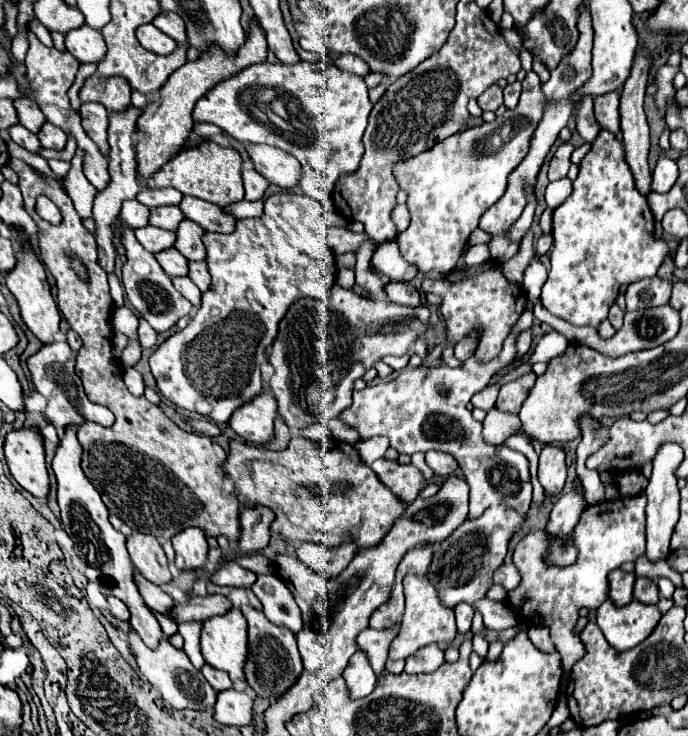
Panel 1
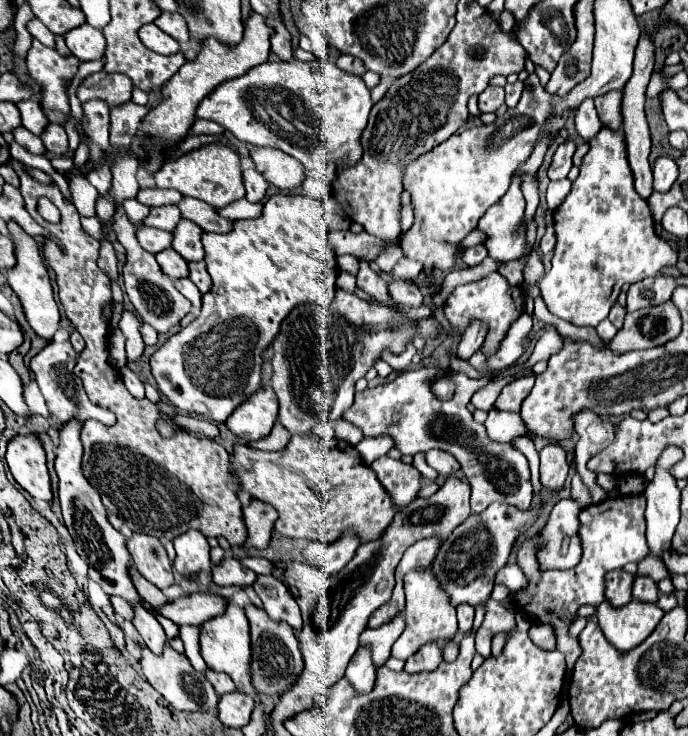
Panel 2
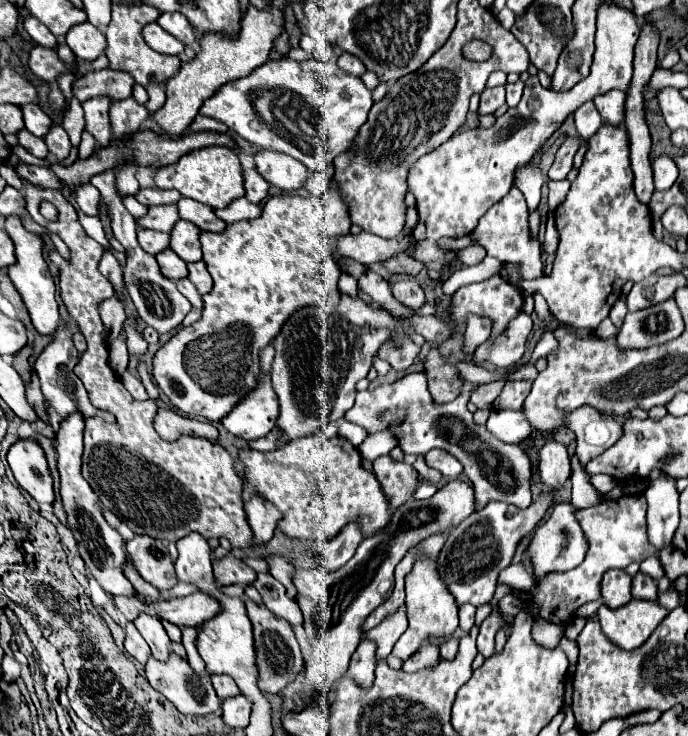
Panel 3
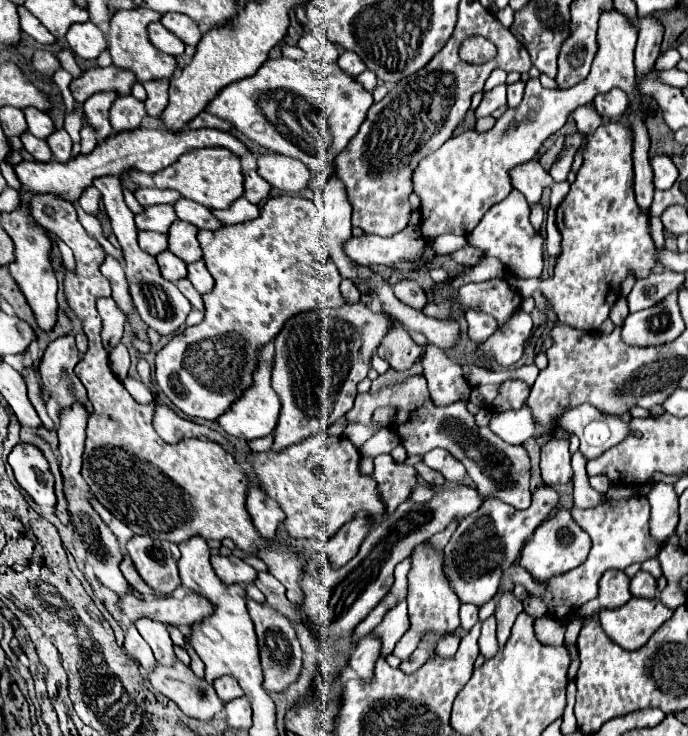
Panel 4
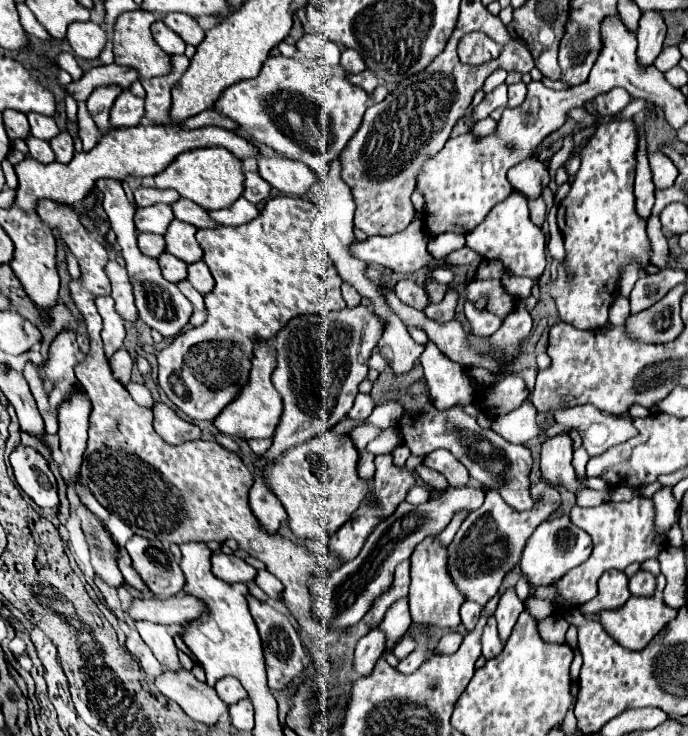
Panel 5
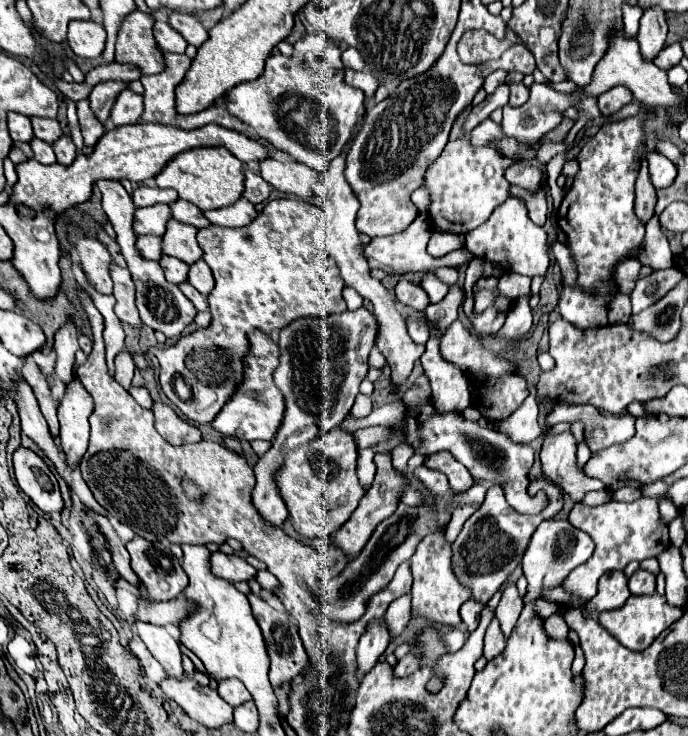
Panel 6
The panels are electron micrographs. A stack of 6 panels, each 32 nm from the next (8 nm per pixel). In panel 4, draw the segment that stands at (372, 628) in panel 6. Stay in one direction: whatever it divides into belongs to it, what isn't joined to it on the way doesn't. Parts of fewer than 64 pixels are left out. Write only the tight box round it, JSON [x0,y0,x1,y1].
[350,634,380,682]

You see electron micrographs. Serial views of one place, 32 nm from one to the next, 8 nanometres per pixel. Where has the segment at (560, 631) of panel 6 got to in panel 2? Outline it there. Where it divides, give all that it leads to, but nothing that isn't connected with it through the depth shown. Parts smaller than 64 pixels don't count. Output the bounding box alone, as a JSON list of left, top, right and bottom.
[530,624,556,650]

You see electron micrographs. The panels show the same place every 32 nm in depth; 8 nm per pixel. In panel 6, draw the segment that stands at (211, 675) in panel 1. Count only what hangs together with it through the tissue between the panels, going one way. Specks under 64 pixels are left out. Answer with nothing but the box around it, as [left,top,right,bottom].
[218,678,250,706]

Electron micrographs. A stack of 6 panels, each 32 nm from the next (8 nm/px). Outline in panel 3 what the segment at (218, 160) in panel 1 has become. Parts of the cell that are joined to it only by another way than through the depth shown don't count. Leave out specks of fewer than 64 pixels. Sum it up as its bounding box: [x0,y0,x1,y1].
[154,146,244,208]

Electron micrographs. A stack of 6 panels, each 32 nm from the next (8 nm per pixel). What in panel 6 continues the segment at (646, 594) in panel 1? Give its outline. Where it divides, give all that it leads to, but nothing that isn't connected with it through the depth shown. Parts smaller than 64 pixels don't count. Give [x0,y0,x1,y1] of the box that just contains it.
[628,570,656,596]

